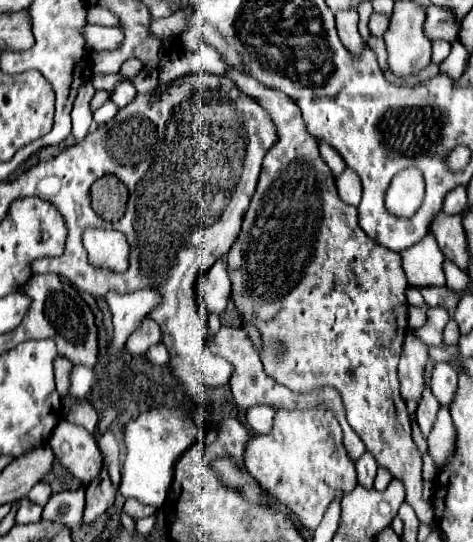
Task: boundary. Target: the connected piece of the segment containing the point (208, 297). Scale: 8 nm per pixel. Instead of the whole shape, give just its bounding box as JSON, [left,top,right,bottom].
[196,258,232,314]

